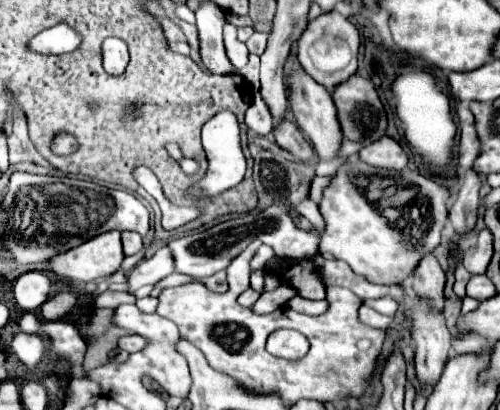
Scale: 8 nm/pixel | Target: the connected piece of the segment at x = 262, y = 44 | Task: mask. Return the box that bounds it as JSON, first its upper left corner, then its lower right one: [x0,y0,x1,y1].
[247,31,268,54]

